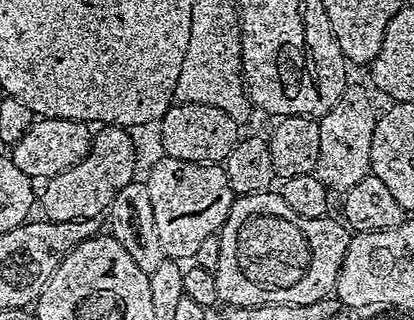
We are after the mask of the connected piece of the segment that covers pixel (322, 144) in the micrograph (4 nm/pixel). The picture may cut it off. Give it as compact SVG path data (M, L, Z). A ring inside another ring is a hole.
M350 84L342 92L342 97L330 112L326 112L318 120L319 151L316 169L317 178L326 184L329 192L343 192L354 188L358 180L371 174L370 143L374 137L374 128L378 117L378 109L372 98L356 84Z

